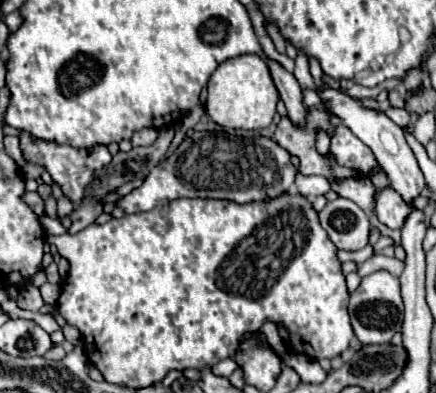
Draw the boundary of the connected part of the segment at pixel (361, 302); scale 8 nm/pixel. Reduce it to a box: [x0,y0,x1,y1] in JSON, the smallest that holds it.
[350,270,402,344]

